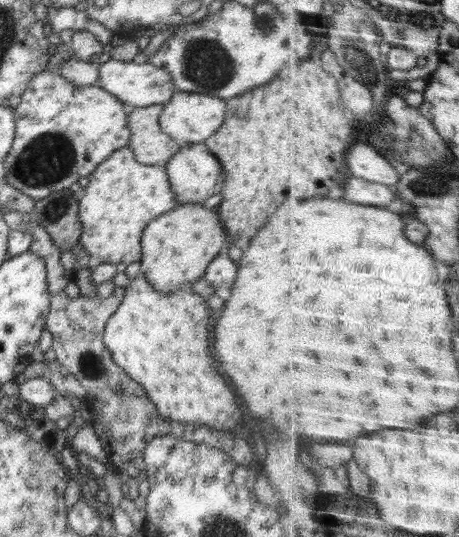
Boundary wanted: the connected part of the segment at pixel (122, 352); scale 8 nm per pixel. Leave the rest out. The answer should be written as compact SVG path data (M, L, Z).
M139 274L130 279L125 298L109 317L103 343L113 360L144 388L161 416L190 423L201 423L221 432L230 432L241 418L235 394L215 370L209 352L211 309L205 297L179 288L170 293L157 292Z

